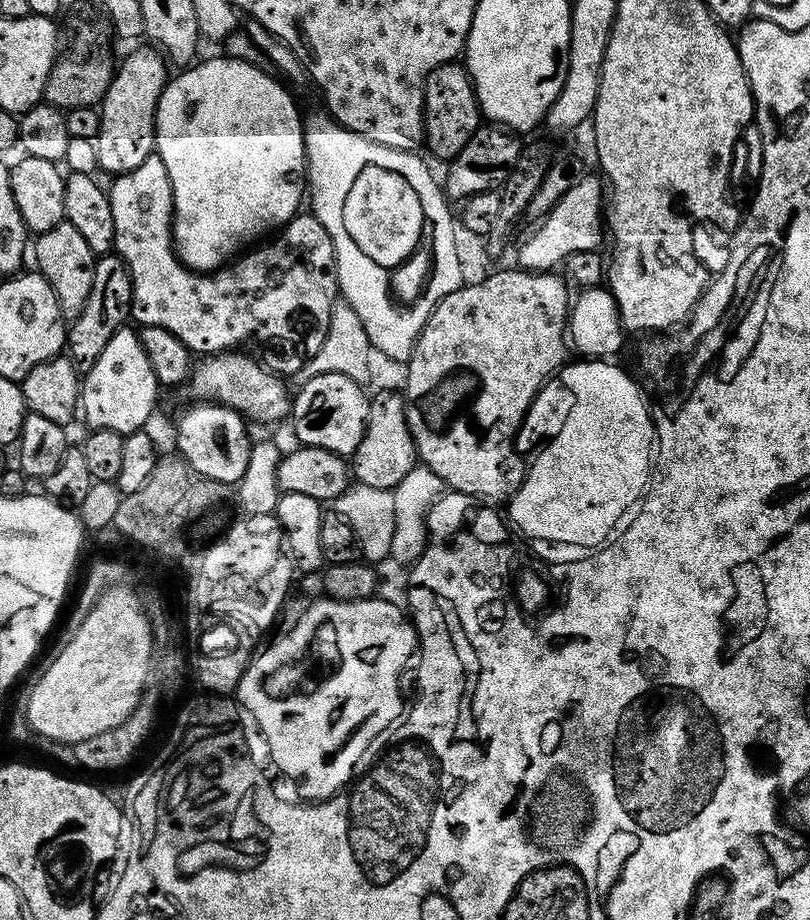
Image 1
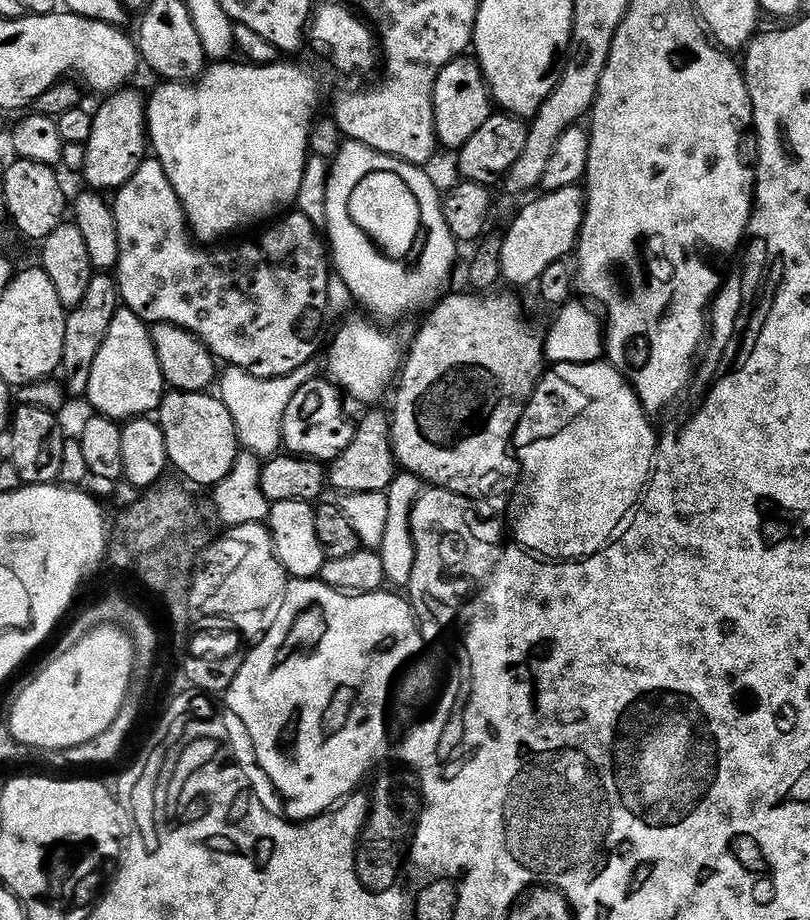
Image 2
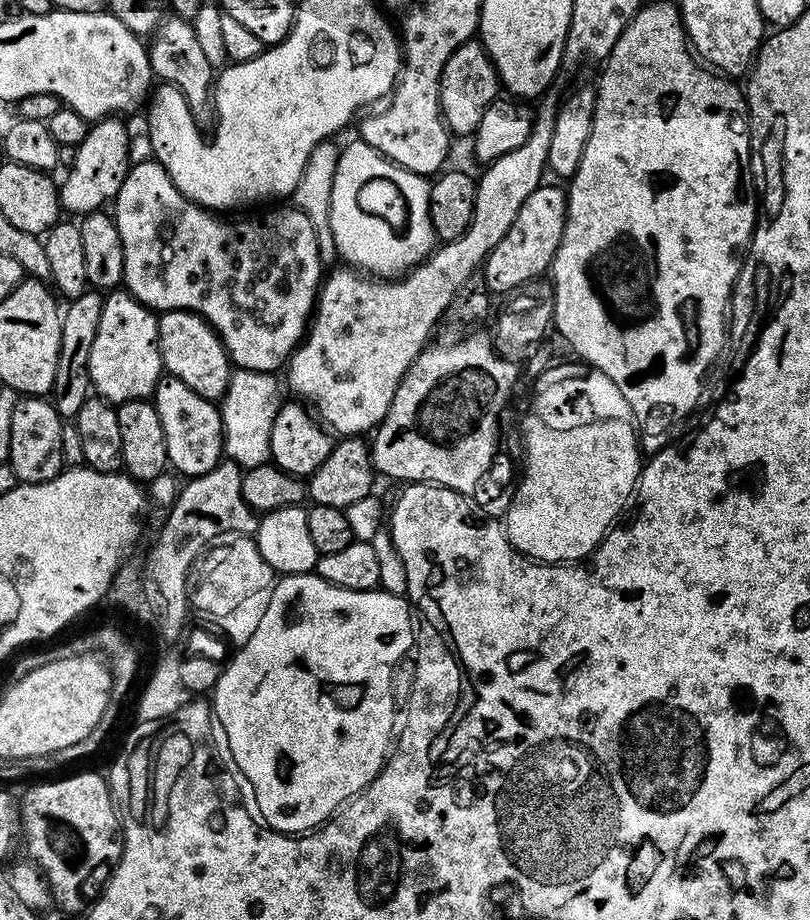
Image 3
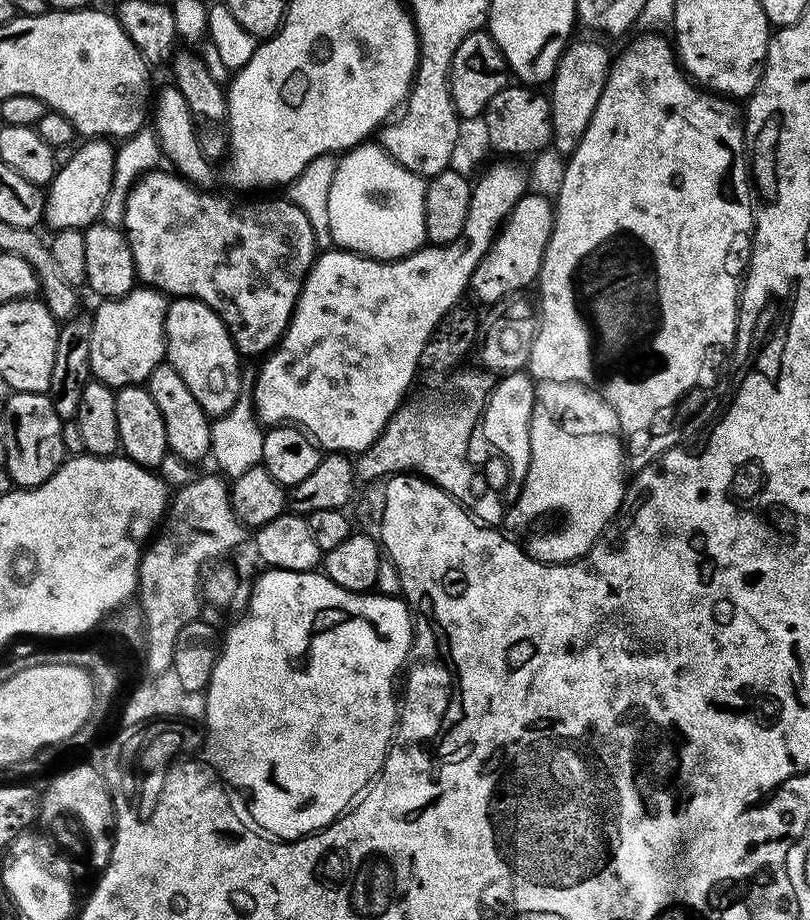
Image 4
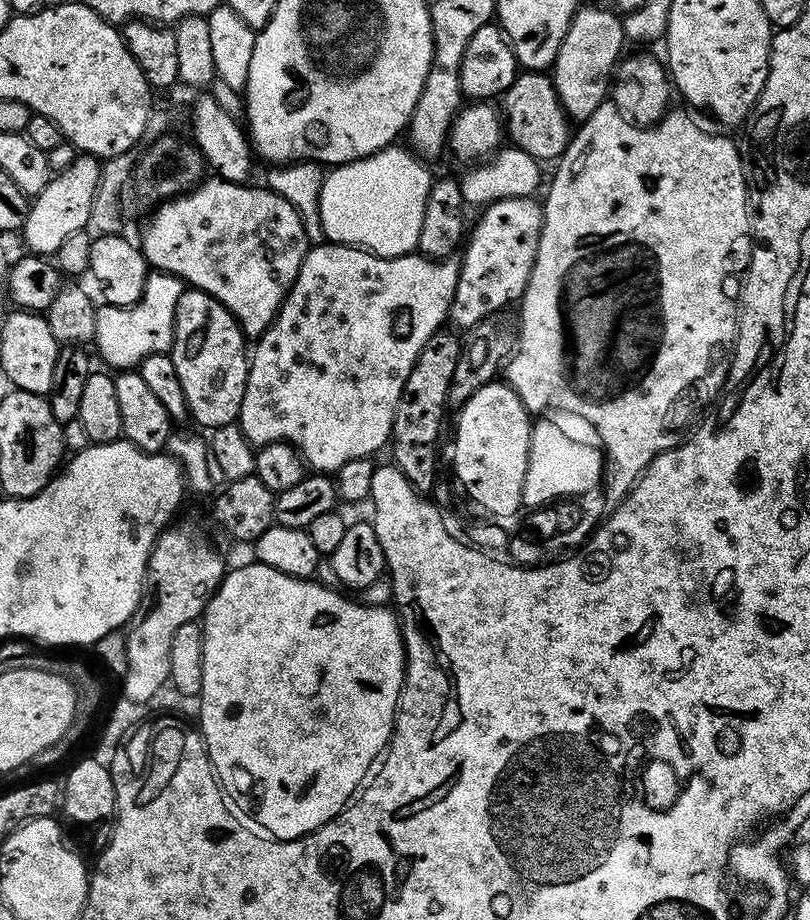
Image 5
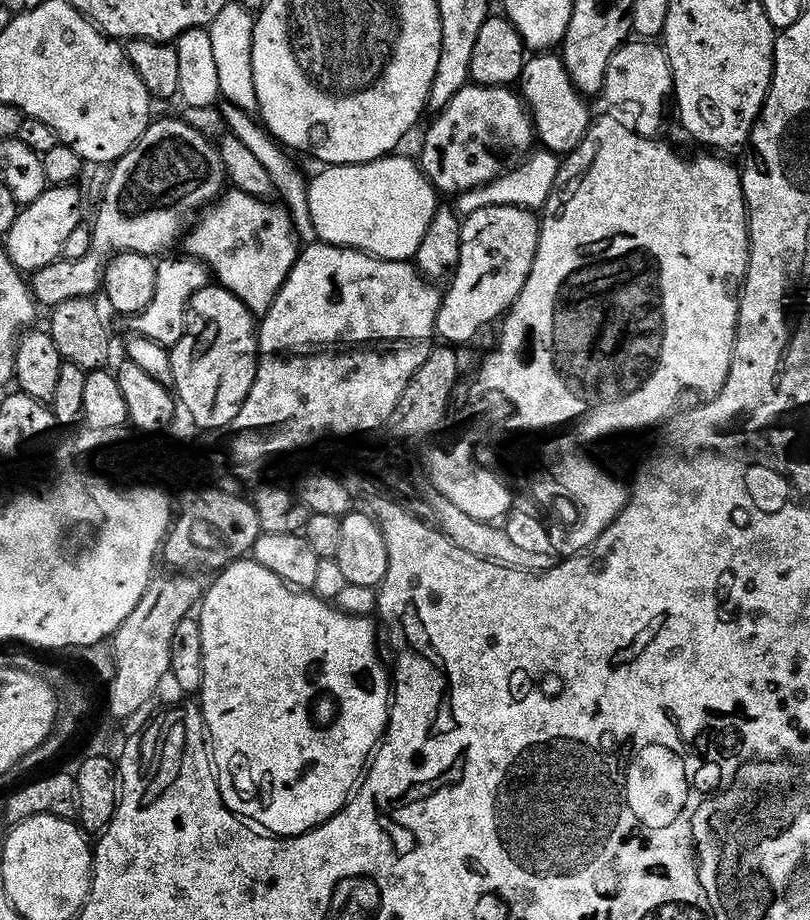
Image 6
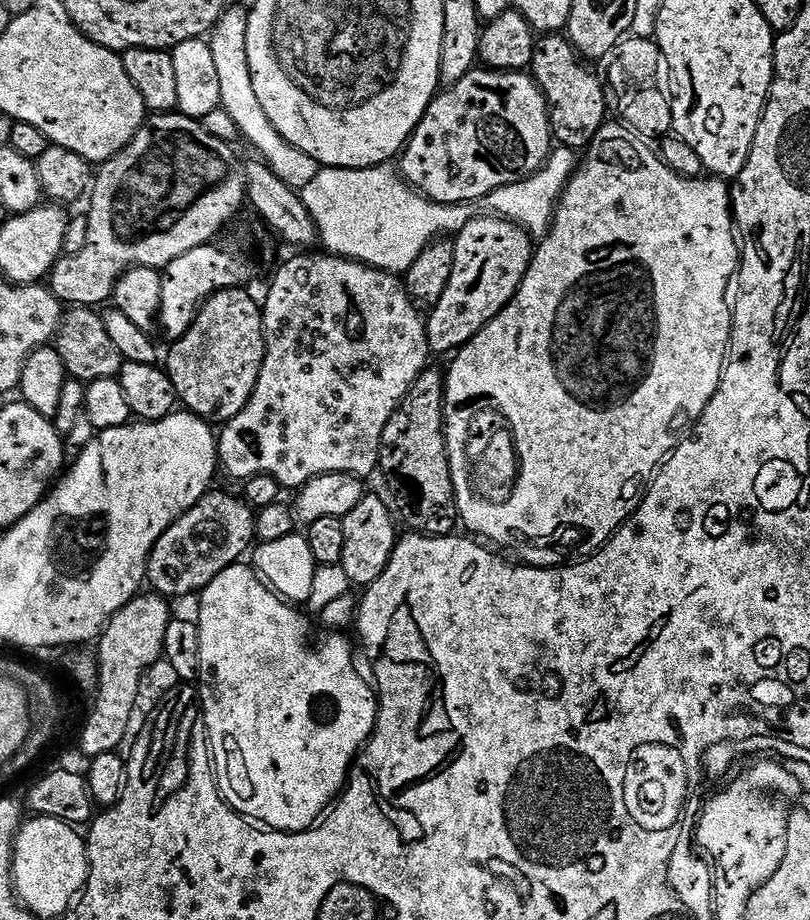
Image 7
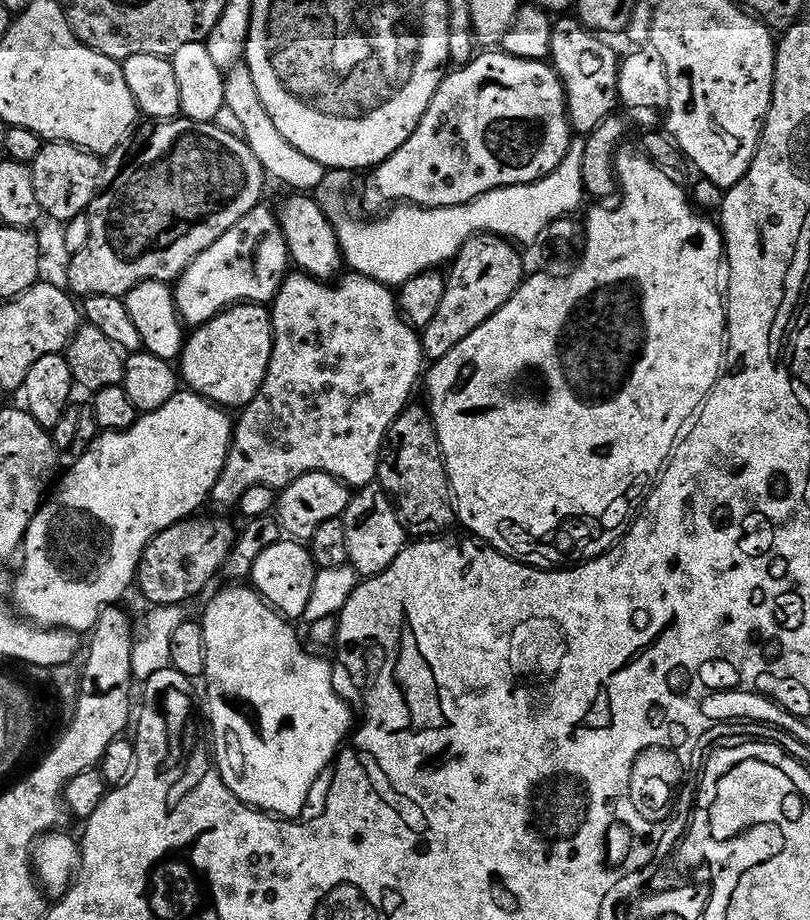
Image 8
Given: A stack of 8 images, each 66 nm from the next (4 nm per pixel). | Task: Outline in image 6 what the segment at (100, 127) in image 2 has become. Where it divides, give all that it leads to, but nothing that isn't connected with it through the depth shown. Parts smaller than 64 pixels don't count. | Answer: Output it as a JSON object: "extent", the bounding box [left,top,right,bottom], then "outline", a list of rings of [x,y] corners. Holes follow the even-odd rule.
{"extent":[2,184,82,274],"outline":[[[58,184],[45,187],[34,202],[23,205],[17,211],[10,230],[3,237],[2,246],[8,251],[12,265],[19,268],[21,273],[30,274],[47,264],[53,264],[61,259],[64,243],[70,230],[82,222],[79,204],[82,204],[82,192],[72,184]]]}

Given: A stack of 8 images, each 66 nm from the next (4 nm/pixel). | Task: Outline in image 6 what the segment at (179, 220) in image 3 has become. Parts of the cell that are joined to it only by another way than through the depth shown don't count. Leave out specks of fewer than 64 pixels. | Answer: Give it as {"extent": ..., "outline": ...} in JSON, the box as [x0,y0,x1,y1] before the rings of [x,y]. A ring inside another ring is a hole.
{"extent":[182,187,302,314],"outline":[[[229,187],[195,217],[194,223],[182,236],[183,251],[191,259],[200,261],[214,277],[215,283],[230,290],[253,314],[262,314],[268,309],[274,294],[278,294],[282,282],[286,282],[286,274],[290,274],[302,247],[288,209],[283,203],[272,202],[263,196],[251,196]]]}

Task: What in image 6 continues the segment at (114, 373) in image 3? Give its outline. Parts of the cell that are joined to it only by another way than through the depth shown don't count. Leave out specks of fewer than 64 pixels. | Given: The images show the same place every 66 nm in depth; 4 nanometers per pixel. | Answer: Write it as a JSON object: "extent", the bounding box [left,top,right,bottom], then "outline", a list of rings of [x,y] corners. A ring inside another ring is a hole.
{"extent":[131,254,210,349],"outline":[[[184,254],[179,255],[173,260],[163,261],[161,259],[157,263],[154,294],[150,298],[150,302],[146,302],[142,311],[131,317],[131,331],[135,335],[152,339],[167,349],[171,349],[172,345],[178,342],[178,338],[182,338],[190,298],[210,280],[208,269],[200,261],[193,260]]]}

